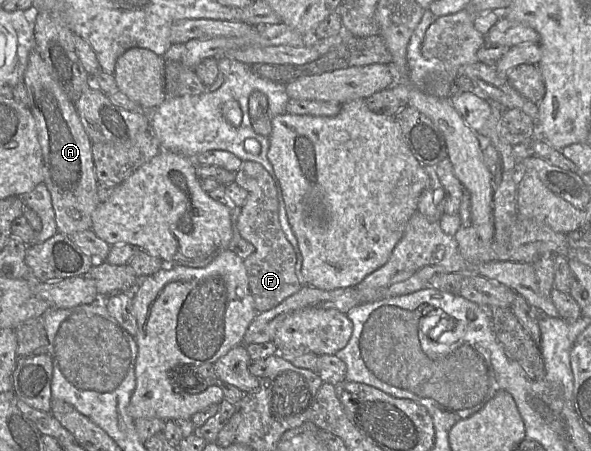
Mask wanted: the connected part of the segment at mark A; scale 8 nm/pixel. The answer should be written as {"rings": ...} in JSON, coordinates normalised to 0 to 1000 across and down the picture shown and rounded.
{"rings":[[[63,109],[47,133],[39,182],[49,239],[61,271],[73,346],[74,408],[86,432],[98,514],[115,523],[156,506],[156,472],[169,452],[156,313],[144,290],[127,233],[90,173]]]}

